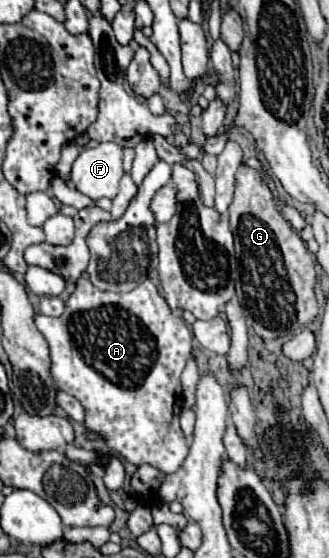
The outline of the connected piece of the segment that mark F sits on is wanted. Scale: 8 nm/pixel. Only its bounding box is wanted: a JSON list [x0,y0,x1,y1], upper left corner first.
[70,143,124,199]

